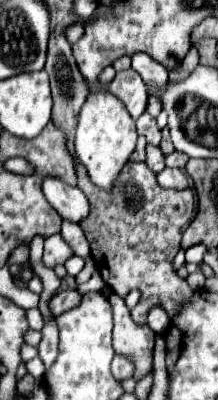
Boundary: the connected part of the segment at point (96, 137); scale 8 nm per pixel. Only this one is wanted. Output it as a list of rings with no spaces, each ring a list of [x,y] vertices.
[[[92,91],[88,95],[86,103],[80,109],[74,147],[80,163],[88,169],[92,183],[96,183],[100,189],[112,189],[112,183],[136,147],[136,137],[134,119],[116,95],[110,91]]]

